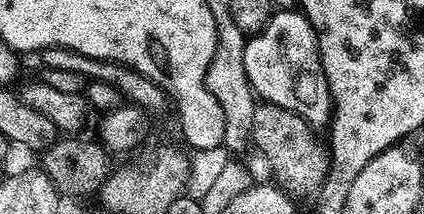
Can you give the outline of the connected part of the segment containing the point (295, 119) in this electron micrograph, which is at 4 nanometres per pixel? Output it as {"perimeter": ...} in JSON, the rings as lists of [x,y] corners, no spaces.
{"perimeter":[[[261,102],[255,110],[255,118],[251,118],[251,130],[253,131],[252,147],[254,149],[257,147],[265,155],[274,178],[278,180],[276,183],[286,193],[294,197],[301,196],[304,192],[316,193],[329,172],[331,156],[322,137],[320,140],[313,133],[316,132],[314,125],[307,123],[302,116],[283,106]]]}

